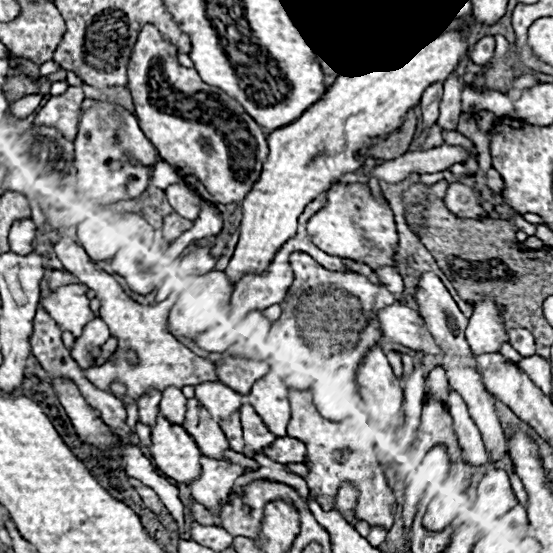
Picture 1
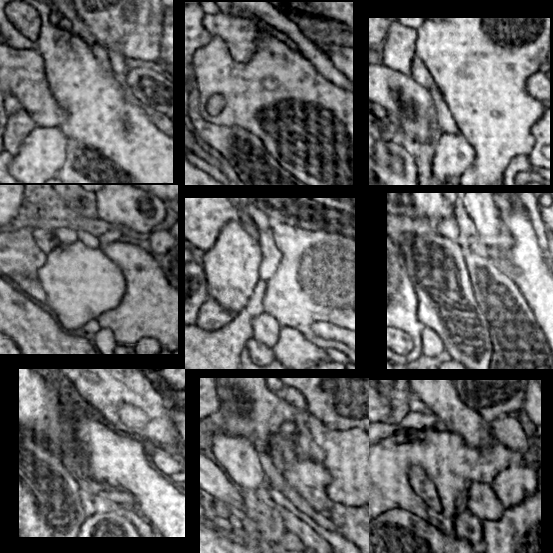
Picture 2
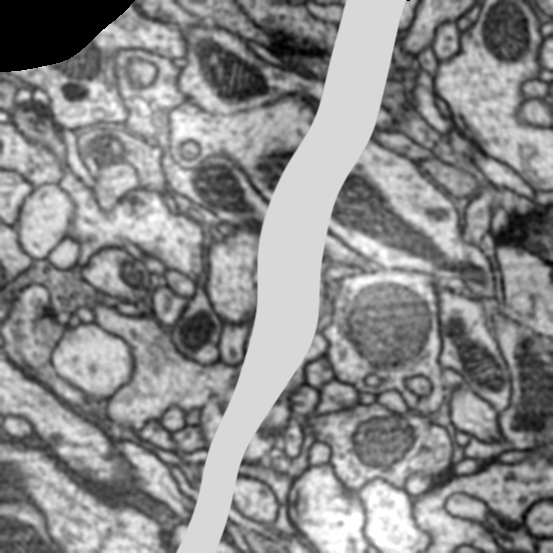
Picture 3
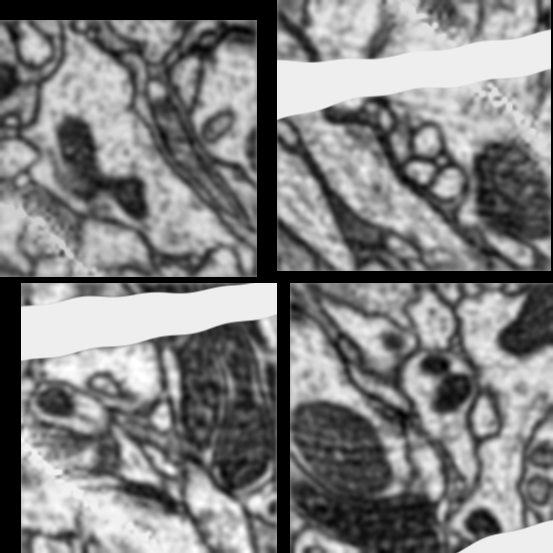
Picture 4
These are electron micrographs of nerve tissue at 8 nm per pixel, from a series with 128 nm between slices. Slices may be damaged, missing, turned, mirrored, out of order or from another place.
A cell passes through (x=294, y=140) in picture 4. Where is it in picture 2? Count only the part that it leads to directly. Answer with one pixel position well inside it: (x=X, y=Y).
(x=4, y=348)

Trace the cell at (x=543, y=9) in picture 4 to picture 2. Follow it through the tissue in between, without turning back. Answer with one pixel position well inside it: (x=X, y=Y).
(x=272, y=257)

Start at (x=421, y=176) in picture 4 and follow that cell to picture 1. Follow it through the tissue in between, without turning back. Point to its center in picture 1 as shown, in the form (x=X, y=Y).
(x=208, y=433)

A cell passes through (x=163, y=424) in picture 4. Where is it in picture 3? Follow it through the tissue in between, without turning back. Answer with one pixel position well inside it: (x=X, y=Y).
(x=452, y=379)

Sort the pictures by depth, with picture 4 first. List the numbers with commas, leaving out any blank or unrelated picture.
4, 2, 3, 1

